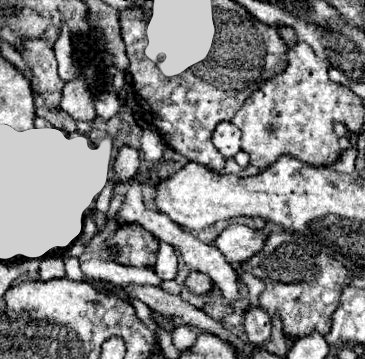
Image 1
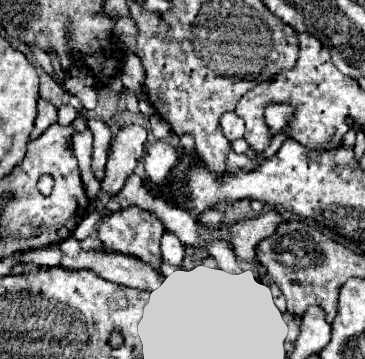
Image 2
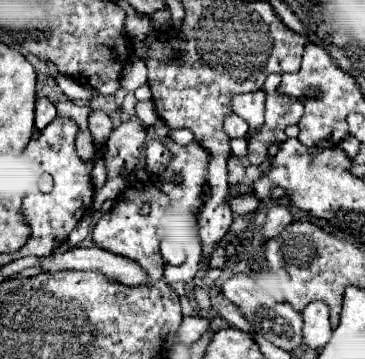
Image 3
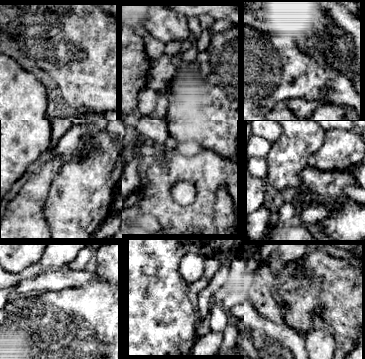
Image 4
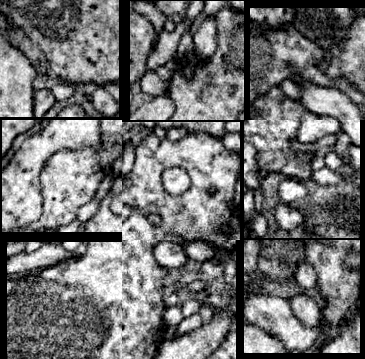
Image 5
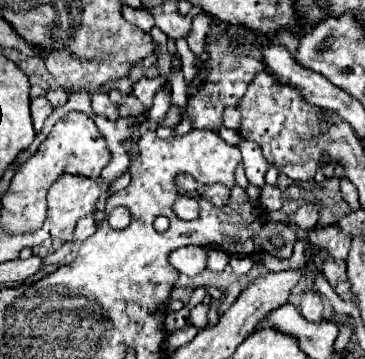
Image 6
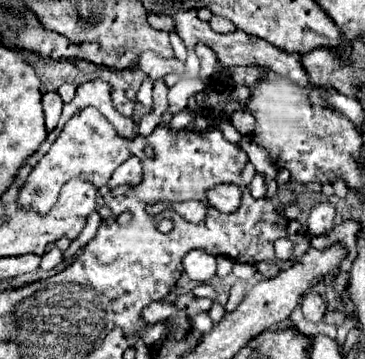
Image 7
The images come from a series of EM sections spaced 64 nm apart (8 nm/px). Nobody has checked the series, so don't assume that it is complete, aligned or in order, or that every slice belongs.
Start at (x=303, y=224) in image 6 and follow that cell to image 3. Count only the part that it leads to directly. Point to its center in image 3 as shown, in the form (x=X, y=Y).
(x=277, y=217)

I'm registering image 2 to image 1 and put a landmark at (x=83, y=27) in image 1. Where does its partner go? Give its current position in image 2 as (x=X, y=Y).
(x=89, y=11)

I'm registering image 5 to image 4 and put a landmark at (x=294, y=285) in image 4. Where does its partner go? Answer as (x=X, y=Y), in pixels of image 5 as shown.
(x=279, y=252)

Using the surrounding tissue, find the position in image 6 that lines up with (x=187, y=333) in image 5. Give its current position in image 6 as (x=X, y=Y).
(x=200, y=335)

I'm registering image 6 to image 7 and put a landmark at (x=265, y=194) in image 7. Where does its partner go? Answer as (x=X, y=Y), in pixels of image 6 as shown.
(x=256, y=188)

